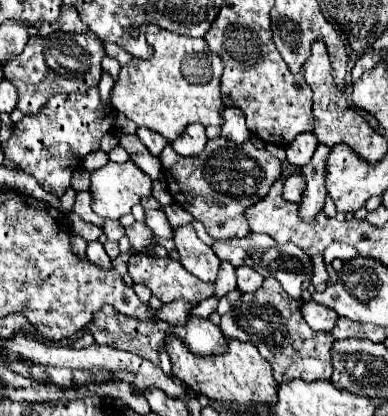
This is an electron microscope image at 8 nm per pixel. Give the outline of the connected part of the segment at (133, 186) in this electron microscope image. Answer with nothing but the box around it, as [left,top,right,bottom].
[91,161,151,219]

